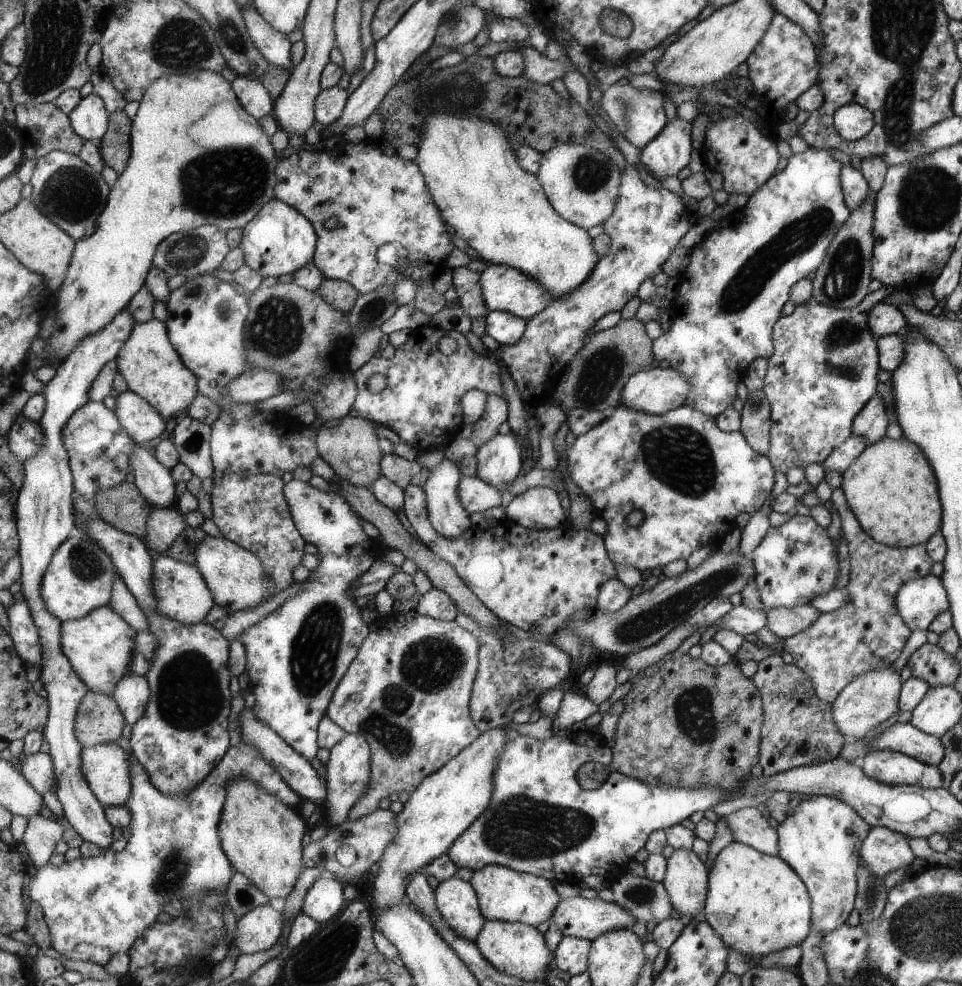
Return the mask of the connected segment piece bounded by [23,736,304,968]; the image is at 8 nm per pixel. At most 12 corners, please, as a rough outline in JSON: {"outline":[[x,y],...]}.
{"outline":[[242,738],[163,794],[131,742],[121,852],[47,862],[23,895],[62,956],[103,968],[163,913],[227,894],[229,786],[304,799]]}

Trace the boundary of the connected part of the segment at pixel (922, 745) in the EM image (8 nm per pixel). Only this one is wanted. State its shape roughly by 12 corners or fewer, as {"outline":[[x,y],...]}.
{"outline":[[895,722],[864,737],[865,754],[891,750],[938,766],[945,757],[939,738]]}

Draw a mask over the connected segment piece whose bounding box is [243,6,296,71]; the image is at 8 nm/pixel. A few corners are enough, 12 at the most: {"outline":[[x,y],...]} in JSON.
{"outline":[[254,6],[243,10],[249,36],[269,63],[294,70],[293,43]]}

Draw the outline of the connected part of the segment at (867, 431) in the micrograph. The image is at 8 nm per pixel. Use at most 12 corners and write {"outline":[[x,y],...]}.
{"outline":[[877,391],[859,410],[851,434],[865,444],[885,437],[888,425]]}

